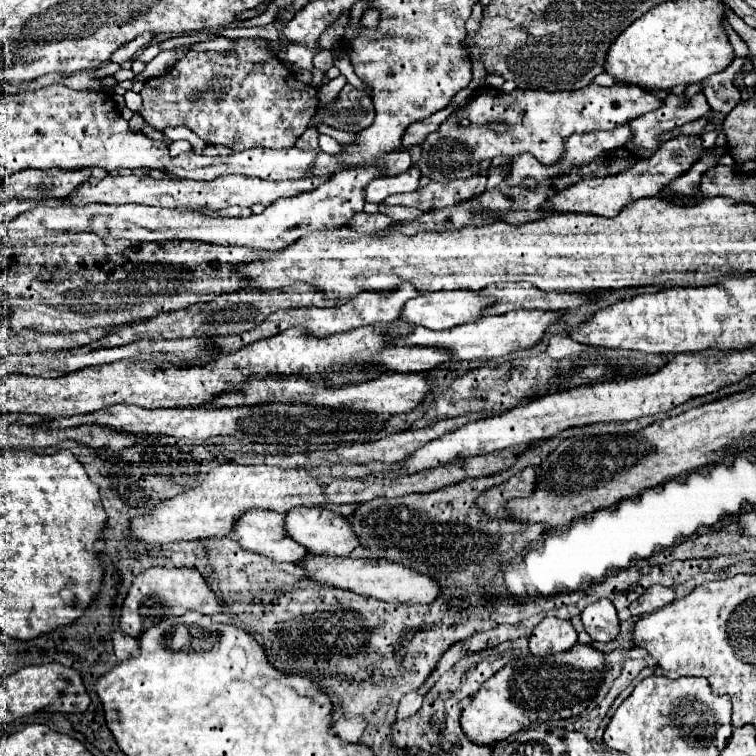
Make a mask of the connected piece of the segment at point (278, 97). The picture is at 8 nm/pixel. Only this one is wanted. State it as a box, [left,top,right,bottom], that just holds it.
[139,38,319,150]

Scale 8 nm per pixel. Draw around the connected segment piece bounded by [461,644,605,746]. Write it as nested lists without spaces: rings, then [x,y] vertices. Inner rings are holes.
[[[575,644],[571,650],[545,658],[533,654],[517,658],[493,674],[471,698],[471,704],[461,714],[461,728],[471,742],[489,746],[531,724],[573,718],[585,710],[597,694],[603,668],[603,654],[583,644]]]

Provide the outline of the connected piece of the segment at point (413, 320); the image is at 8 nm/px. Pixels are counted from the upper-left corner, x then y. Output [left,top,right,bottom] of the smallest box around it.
[399,290,491,330]

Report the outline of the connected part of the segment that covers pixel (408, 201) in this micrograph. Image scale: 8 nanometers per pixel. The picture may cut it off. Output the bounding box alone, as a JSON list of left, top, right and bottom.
[389,174,487,212]

